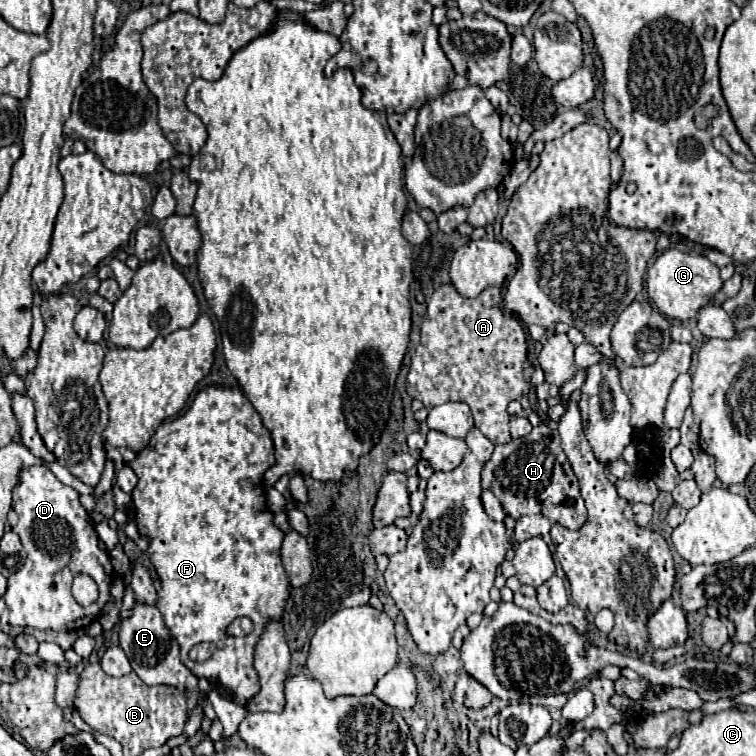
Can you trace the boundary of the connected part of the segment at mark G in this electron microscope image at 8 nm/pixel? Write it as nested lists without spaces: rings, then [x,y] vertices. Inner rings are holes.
[[[676,248],[664,250],[646,272],[646,290],[650,300],[668,318],[690,320],[696,316],[698,308],[710,304],[722,286],[720,270],[704,254],[680,252]]]

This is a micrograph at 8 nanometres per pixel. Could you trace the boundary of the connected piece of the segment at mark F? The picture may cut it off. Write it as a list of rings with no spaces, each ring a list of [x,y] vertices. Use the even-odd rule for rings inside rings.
[[[208,386],[202,392],[198,392],[198,396],[194,398],[190,410],[184,412],[180,418],[160,424],[160,428],[156,430],[156,434],[150,440],[150,446],[144,448],[142,452],[138,452],[138,458],[128,464],[136,472],[136,476],[138,476],[138,484],[132,490],[132,502],[134,502],[134,508],[136,508],[138,530],[140,530],[140,534],[150,536],[150,546],[148,546],[146,554],[148,554],[148,558],[150,558],[152,566],[156,568],[156,572],[160,576],[160,582],[162,582],[162,590],[158,592],[156,606],[162,612],[164,622],[170,628],[172,636],[178,640],[180,652],[182,652],[182,662],[190,668],[190,672],[194,676],[198,676],[198,678],[208,678],[210,682],[218,684],[224,690],[230,690],[232,700],[238,702],[238,704],[246,704],[246,700],[252,698],[258,692],[258,676],[256,676],[256,670],[252,666],[252,662],[254,662],[254,644],[258,642],[258,638],[260,638],[268,618],[276,618],[276,620],[282,618],[282,612],[284,612],[284,606],[286,606],[286,600],[288,600],[290,580],[288,580],[288,576],[284,572],[284,566],[280,562],[280,546],[282,546],[284,532],[280,532],[272,524],[272,512],[266,508],[264,488],[262,488],[262,476],[274,464],[276,464],[276,460],[274,460],[274,446],[272,446],[270,432],[262,426],[262,420],[260,420],[258,412],[254,410],[254,406],[250,404],[250,400],[238,388],[214,388],[214,386]],[[240,616],[250,618],[254,622],[254,630],[248,636],[244,636],[244,638],[230,638],[230,636],[226,636],[226,626],[232,620],[240,618]],[[200,642],[214,642],[216,644],[216,652],[206,662],[194,662],[188,656],[188,650],[192,646],[200,644]]]

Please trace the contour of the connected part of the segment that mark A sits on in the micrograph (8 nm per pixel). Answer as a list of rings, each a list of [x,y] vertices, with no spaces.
[[[446,284],[446,286],[440,286],[428,302],[428,312],[420,326],[420,344],[416,348],[416,356],[412,360],[412,366],[406,378],[406,392],[412,398],[420,400],[428,410],[432,406],[438,406],[450,400],[466,402],[472,410],[476,428],[494,444],[506,444],[510,442],[510,432],[508,432],[510,416],[506,412],[506,406],[508,402],[520,400],[522,396],[528,394],[528,384],[522,378],[522,370],[528,366],[526,352],[528,352],[526,332],[516,316],[504,312],[502,290],[498,286],[486,288],[476,298],[464,298],[456,292],[452,284]]]

